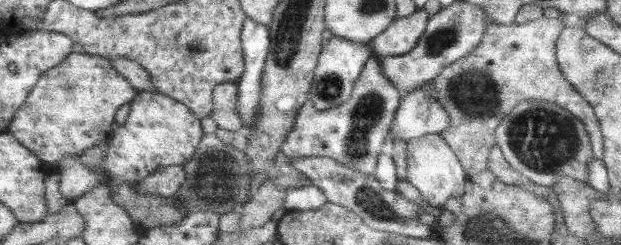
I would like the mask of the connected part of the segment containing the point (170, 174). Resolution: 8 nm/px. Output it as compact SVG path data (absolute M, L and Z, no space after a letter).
M182 165L160 167L155 173L138 183L140 191L148 191L152 195L172 197L185 181L186 173Z

